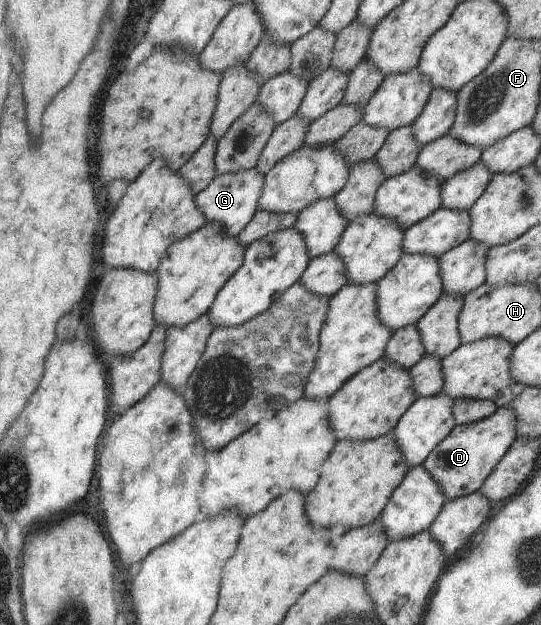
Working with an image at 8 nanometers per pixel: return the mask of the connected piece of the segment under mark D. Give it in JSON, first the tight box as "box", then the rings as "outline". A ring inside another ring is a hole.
{"box":[421,406,517,502],"outline":[[[506,406],[497,407],[496,414],[492,414],[486,419],[480,419],[476,423],[467,425],[456,425],[453,432],[434,447],[432,454],[421,466],[424,466],[426,472],[441,486],[441,492],[445,494],[446,502],[461,499],[462,496],[480,491],[480,488],[485,485],[485,481],[496,471],[497,465],[505,457],[506,451],[516,442],[516,438],[517,416]]]}

